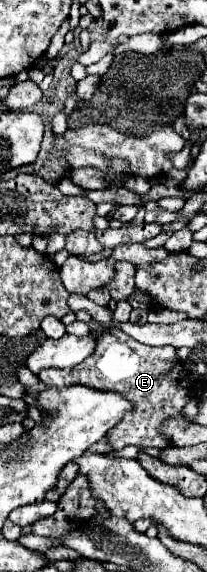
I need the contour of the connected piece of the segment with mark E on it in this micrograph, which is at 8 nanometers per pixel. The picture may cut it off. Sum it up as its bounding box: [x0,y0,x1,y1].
[37,327,191,451]

